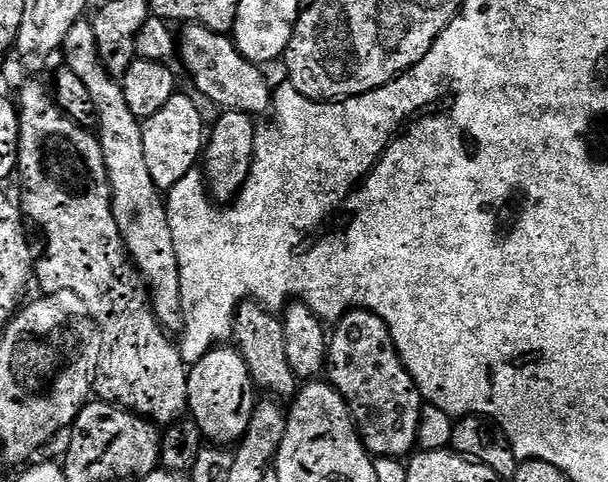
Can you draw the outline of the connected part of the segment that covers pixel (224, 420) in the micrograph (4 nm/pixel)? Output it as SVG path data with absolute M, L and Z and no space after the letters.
M232 345L215 346L214 350L200 357L200 361L189 368L186 385L188 415L200 429L203 440L214 445L237 444L248 429L256 406L256 389L237 348Z

